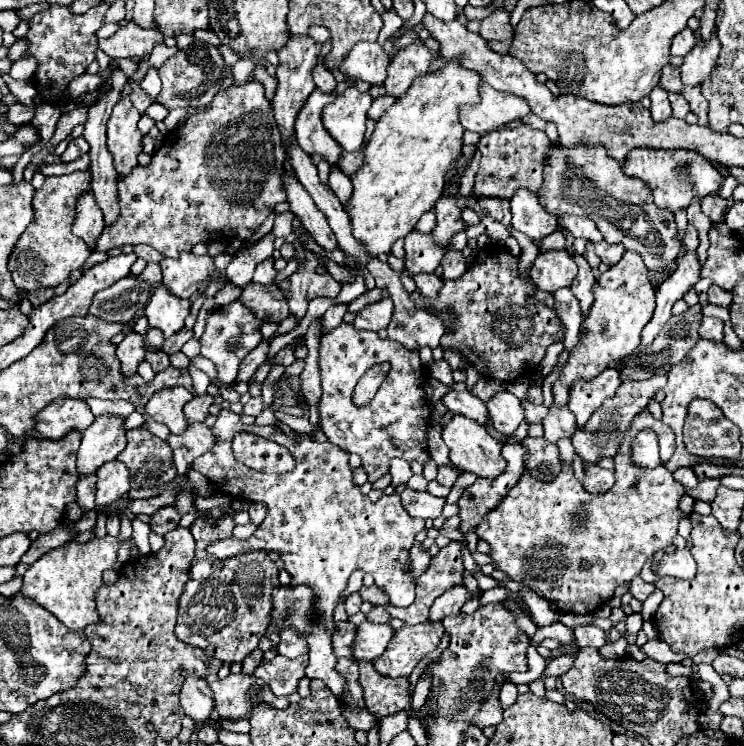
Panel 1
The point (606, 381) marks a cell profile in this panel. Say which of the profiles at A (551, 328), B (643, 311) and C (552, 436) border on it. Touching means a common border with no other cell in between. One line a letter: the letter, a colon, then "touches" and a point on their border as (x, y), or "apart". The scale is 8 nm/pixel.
A: apart
B: touches (582, 379)
C: touches (572, 414)

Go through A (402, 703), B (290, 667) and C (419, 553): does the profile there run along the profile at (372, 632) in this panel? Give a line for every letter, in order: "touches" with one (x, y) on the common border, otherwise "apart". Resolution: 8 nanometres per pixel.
A: touches (366, 660)
B: apart
C: apart

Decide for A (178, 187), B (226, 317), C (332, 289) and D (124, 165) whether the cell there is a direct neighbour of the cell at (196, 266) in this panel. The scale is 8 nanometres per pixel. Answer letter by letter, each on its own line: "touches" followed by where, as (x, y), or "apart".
A: touches (178, 255)
B: apart
C: apart
D: apart

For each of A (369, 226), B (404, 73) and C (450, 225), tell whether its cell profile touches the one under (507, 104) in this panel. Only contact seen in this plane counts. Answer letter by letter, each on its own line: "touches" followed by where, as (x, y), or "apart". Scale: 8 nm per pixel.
A: touches (469, 105)
B: apart
C: apart

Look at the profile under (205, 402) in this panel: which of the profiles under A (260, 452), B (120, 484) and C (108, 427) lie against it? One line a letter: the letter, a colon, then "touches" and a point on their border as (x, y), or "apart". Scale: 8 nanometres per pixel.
A: apart
B: apart
C: apart

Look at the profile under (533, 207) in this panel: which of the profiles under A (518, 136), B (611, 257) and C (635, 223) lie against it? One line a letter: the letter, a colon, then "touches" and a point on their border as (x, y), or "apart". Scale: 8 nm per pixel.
A: touches (523, 189)
B: apart
C: touches (544, 207)

